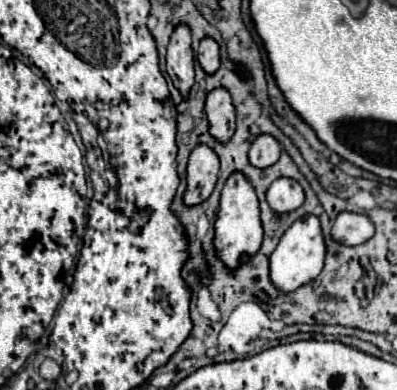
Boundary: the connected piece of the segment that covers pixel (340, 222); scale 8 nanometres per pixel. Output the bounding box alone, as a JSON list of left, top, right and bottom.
[332,212,374,246]

